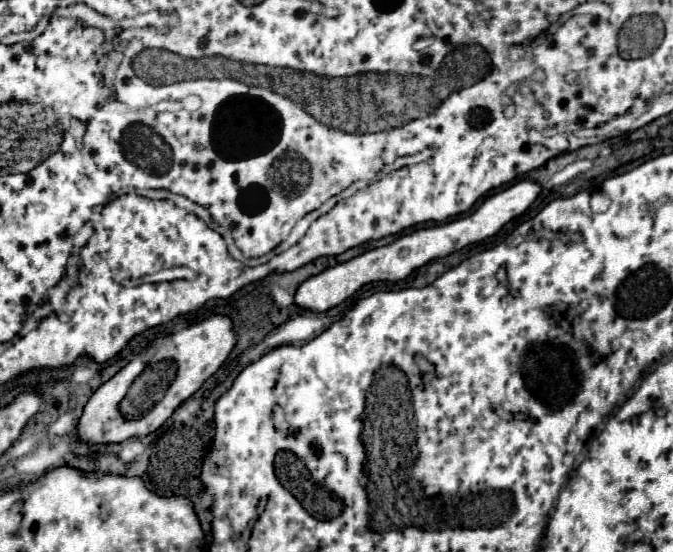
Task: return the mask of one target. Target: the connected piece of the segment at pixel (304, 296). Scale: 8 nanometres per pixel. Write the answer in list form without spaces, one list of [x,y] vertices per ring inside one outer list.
[[[519,180],[507,188],[503,188],[497,194],[491,194],[489,198],[485,198],[485,202],[471,214],[445,222],[443,226],[431,226],[431,228],[421,228],[415,230],[411,234],[403,234],[399,236],[395,242],[381,246],[381,248],[373,248],[367,250],[365,254],[347,260],[343,264],[331,266],[311,278],[307,278],[295,292],[295,304],[313,312],[327,312],[329,308],[341,304],[343,300],[347,300],[349,296],[353,296],[363,284],[369,282],[377,282],[377,280],[389,280],[389,282],[397,282],[407,278],[415,268],[427,264],[429,260],[435,258],[443,258],[451,252],[457,252],[469,244],[481,242],[493,234],[497,234],[501,230],[501,226],[505,226],[511,218],[523,214],[539,196],[541,186],[535,180]]]

